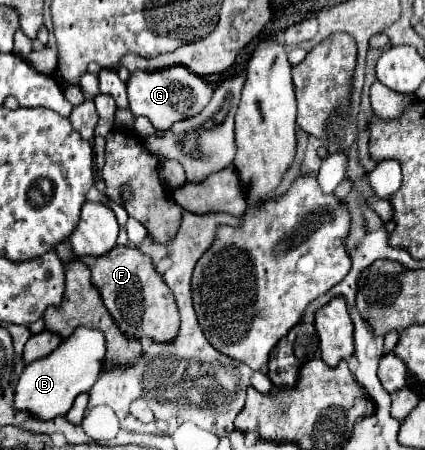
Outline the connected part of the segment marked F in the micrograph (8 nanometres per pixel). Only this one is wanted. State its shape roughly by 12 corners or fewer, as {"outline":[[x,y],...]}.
{"outline":[[139,249],[81,257],[129,339],[171,343],[179,309]]}

